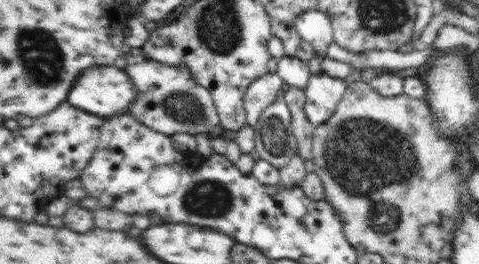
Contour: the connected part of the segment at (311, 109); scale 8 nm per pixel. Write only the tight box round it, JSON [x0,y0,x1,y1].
[305,68,347,126]

